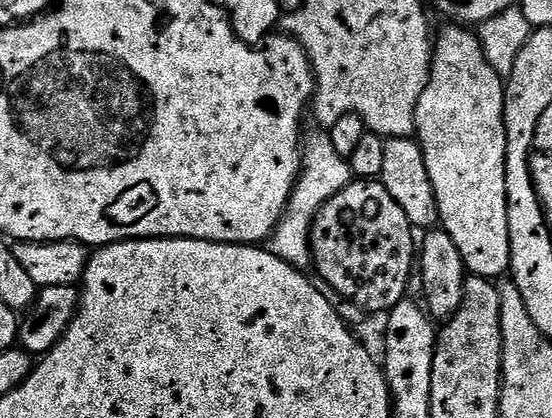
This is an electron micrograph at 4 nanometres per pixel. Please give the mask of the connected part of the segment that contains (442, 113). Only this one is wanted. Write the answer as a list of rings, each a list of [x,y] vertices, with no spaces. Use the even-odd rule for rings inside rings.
[[[450,24],[450,29],[445,29],[441,34],[436,34],[435,44],[433,47],[433,62],[431,63],[431,71],[429,72],[429,82],[427,87],[423,91],[423,95],[419,97],[419,103],[417,104],[416,111],[416,123],[417,131],[415,134],[415,140],[418,145],[421,146],[423,151],[423,159],[427,163],[427,171],[431,175],[431,183],[435,187],[435,199],[437,200],[437,210],[441,216],[439,225],[440,228],[445,230],[447,235],[451,235],[451,240],[455,242],[455,247],[459,247],[459,255],[463,255],[463,263],[465,264],[466,270],[474,277],[487,277],[490,279],[501,279],[510,272],[509,260],[511,259],[511,243],[509,242],[509,228],[507,227],[507,179],[505,178],[505,156],[507,155],[507,139],[505,138],[505,87],[506,82],[497,74],[495,67],[491,67],[487,63],[487,55],[483,55],[483,47],[479,43],[476,32],[472,28],[462,27],[460,24]]]

